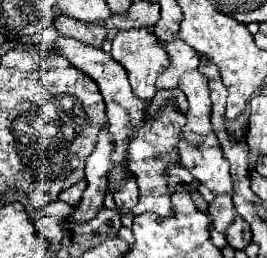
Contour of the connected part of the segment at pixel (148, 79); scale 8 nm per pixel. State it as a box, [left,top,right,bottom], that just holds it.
[112,26,170,102]

